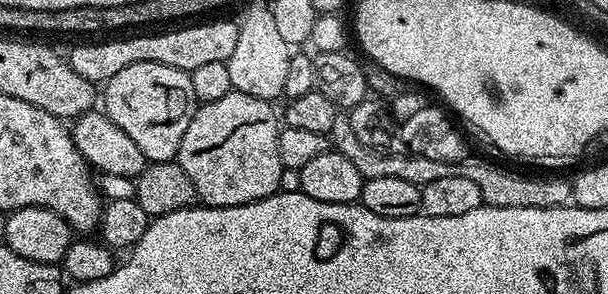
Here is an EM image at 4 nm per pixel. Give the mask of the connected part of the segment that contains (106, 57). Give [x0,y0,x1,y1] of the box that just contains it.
[69,18,239,82]

